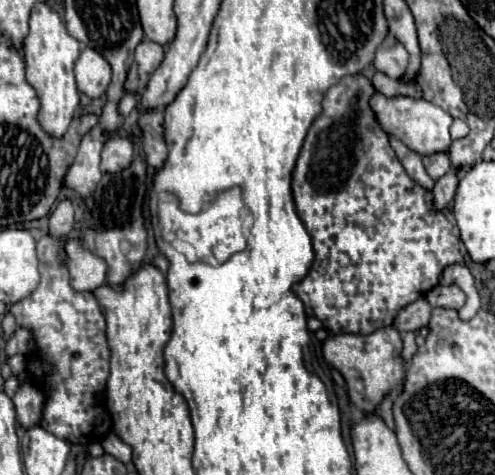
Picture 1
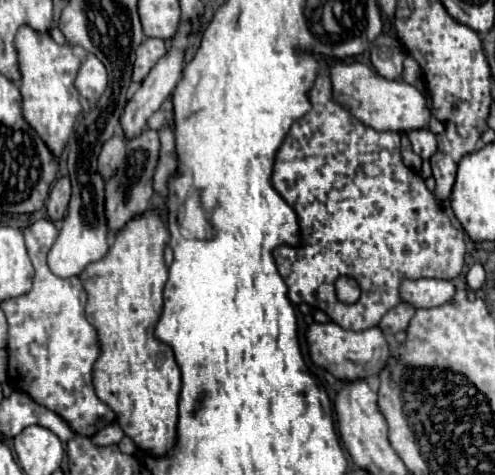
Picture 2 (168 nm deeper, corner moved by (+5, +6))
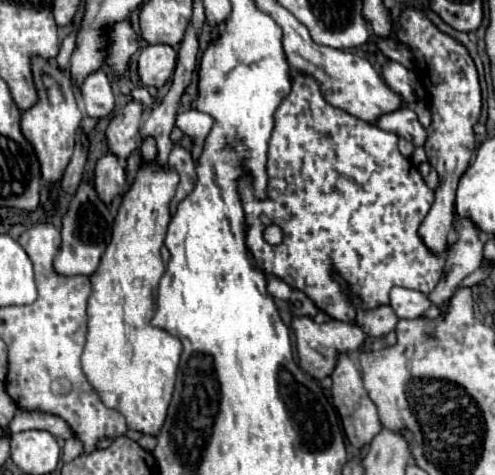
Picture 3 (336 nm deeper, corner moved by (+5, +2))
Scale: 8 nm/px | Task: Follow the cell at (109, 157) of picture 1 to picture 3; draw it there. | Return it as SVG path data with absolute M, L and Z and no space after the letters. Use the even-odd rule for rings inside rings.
M105 153L95 167L95 189L99 193L99 197L103 197L103 201L111 203L115 197L119 197L127 185L125 185L125 169L123 163L117 155L113 153Z

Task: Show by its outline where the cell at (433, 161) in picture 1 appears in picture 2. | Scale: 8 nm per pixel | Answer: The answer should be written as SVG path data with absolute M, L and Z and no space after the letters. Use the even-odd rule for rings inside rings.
M417 129L415 133L407 133L407 137L409 137L411 145L413 145L413 151L417 155L421 155L423 159L429 159L437 151L435 135L429 129Z

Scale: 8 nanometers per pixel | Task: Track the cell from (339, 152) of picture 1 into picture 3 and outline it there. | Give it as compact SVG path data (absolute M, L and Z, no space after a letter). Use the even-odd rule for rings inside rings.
M297 73L293 77L293 89L275 113L275 129L269 141L267 175L269 197L265 201L257 201L253 197L251 179L245 177L239 183L239 195L249 223L247 245L257 265L267 275L275 275L293 289L303 291L329 317L343 323L355 323L357 315L355 309L349 307L347 295L341 291L339 283L333 281L333 273L339 273L341 279L349 283L351 291L361 297L361 309L377 309L381 305L389 305L389 291L395 285L431 293L443 277L445 257L435 255L431 249L427 249L417 233L421 221L433 205L435 195L425 185L417 167L399 153L397 135L383 131L377 125L355 119L337 107L331 107L321 95L319 81L311 75ZM269 225L281 227L283 241L279 245L269 245L263 239L263 233Z

